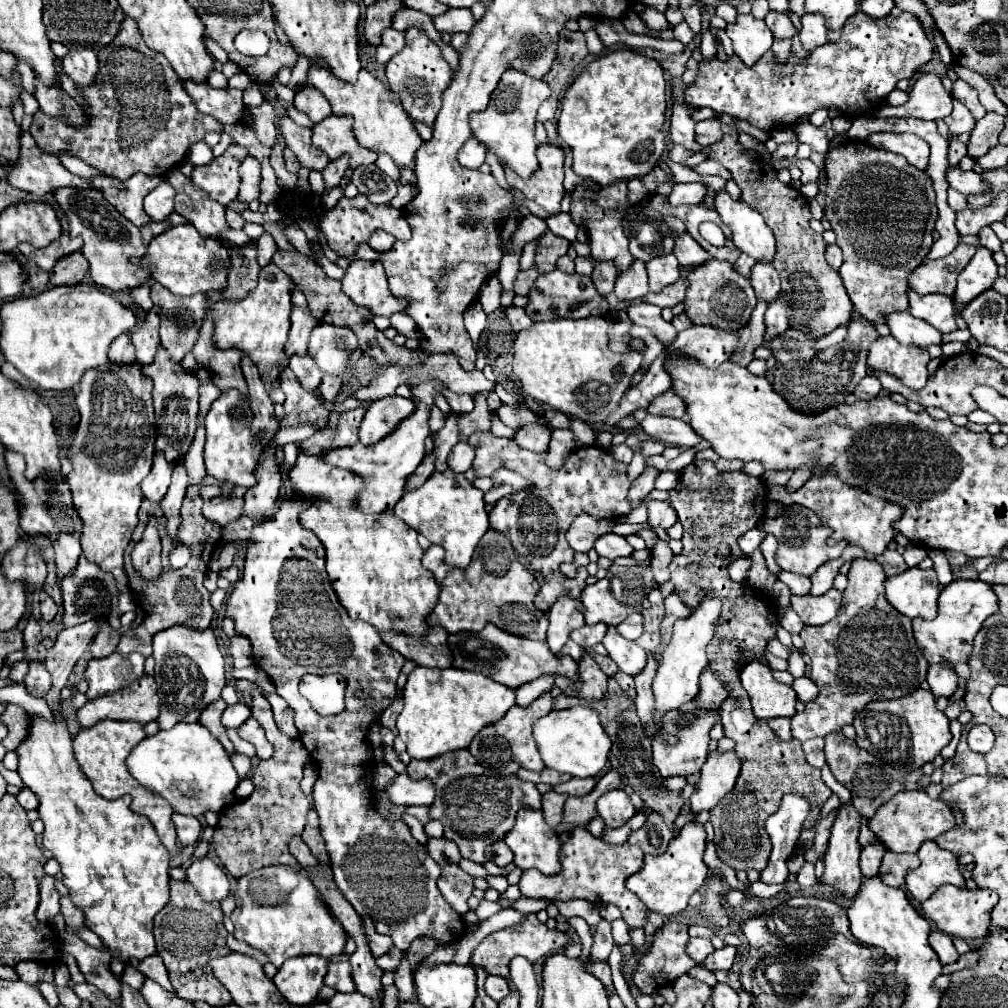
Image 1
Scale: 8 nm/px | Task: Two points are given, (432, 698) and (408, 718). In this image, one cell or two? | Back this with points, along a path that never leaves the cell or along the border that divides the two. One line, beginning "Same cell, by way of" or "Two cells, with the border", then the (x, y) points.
Same cell, by way of (425, 716)

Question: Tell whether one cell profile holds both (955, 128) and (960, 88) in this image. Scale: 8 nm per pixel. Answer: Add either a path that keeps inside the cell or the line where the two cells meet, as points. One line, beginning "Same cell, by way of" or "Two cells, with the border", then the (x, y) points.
Two cells, with the border (952, 98), (958, 99), (961, 103), (963, 103), (963, 105), (967, 107), (967, 109), (973, 114), (973, 117), (976, 120)

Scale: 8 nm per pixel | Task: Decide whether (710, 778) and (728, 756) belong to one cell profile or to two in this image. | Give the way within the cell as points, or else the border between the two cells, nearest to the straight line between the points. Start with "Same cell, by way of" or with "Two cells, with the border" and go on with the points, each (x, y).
Same cell, by way of (718, 767)

